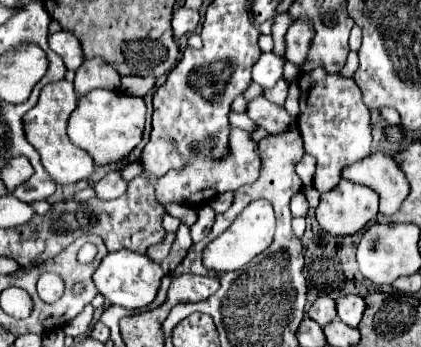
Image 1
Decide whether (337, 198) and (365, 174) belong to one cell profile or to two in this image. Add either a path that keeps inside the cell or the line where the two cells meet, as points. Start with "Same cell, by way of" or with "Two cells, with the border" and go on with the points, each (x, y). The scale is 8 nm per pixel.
Two cells, with the border (342, 179), (364, 184), (375, 190), (379, 195), (378, 212)

